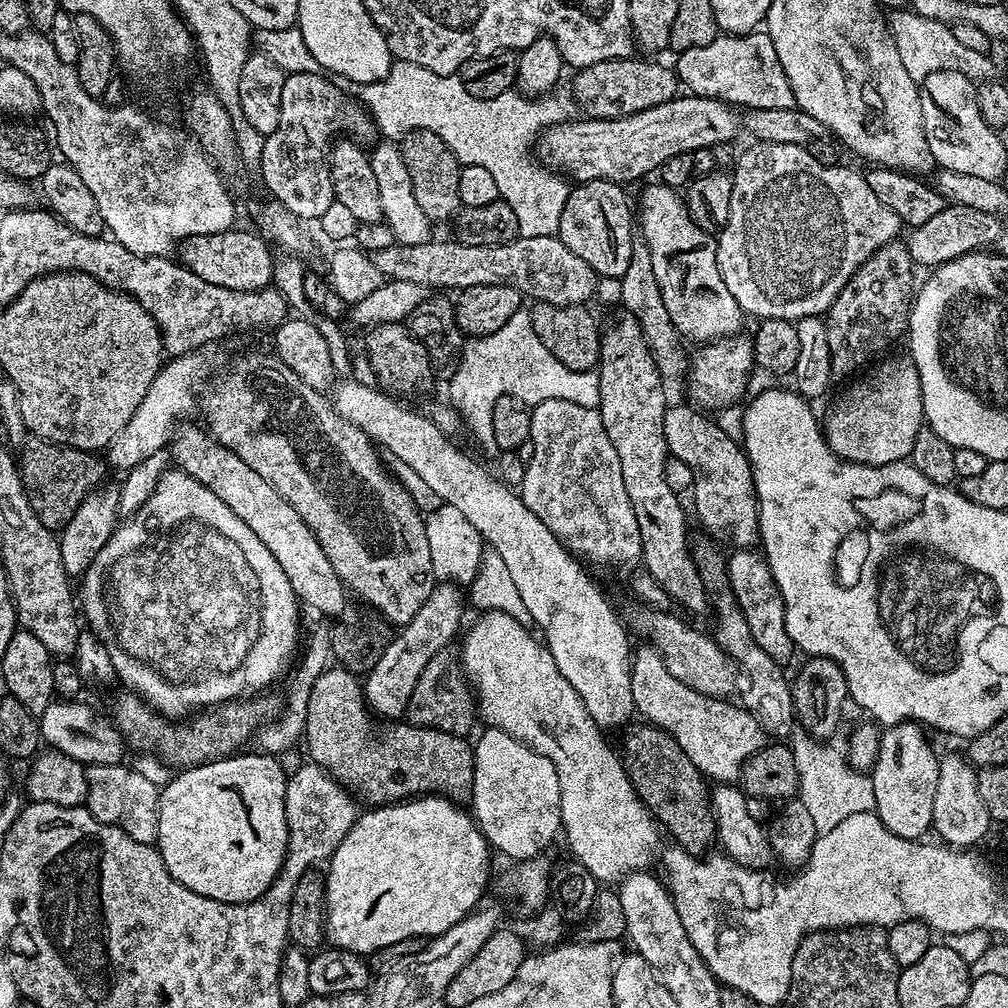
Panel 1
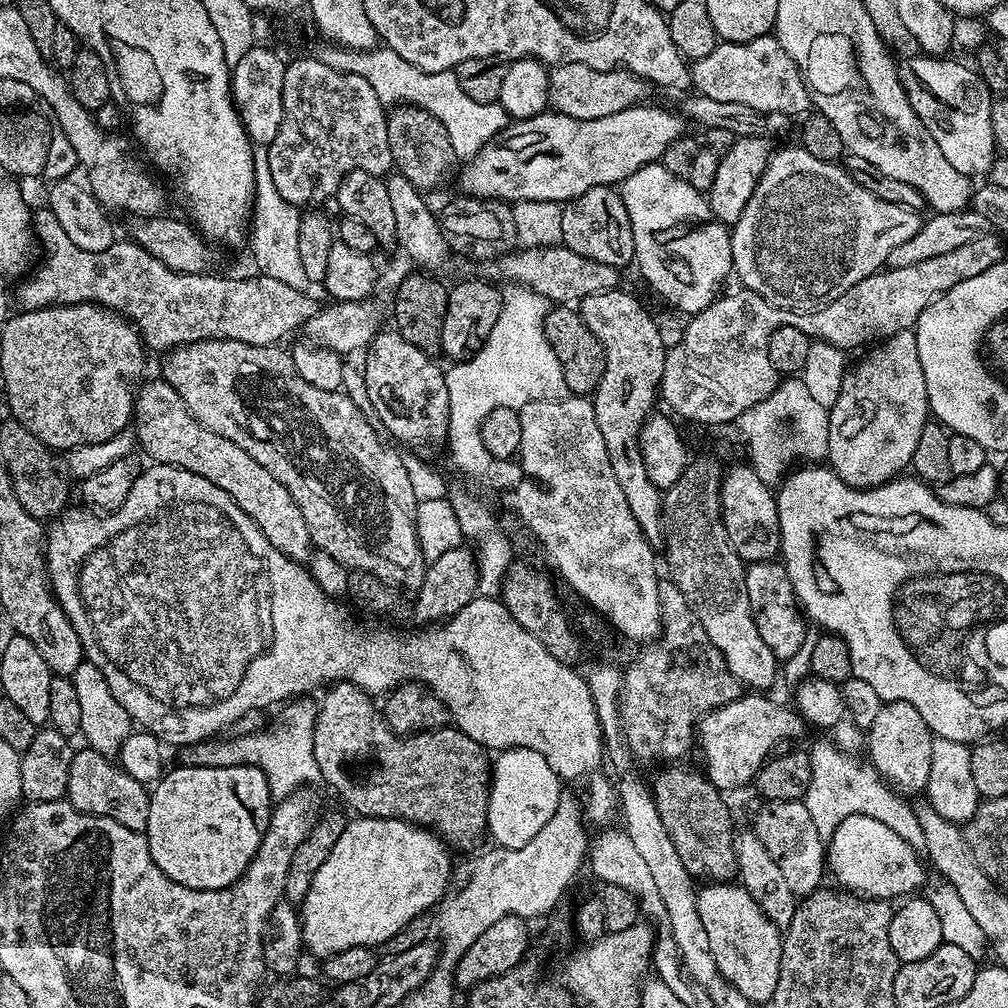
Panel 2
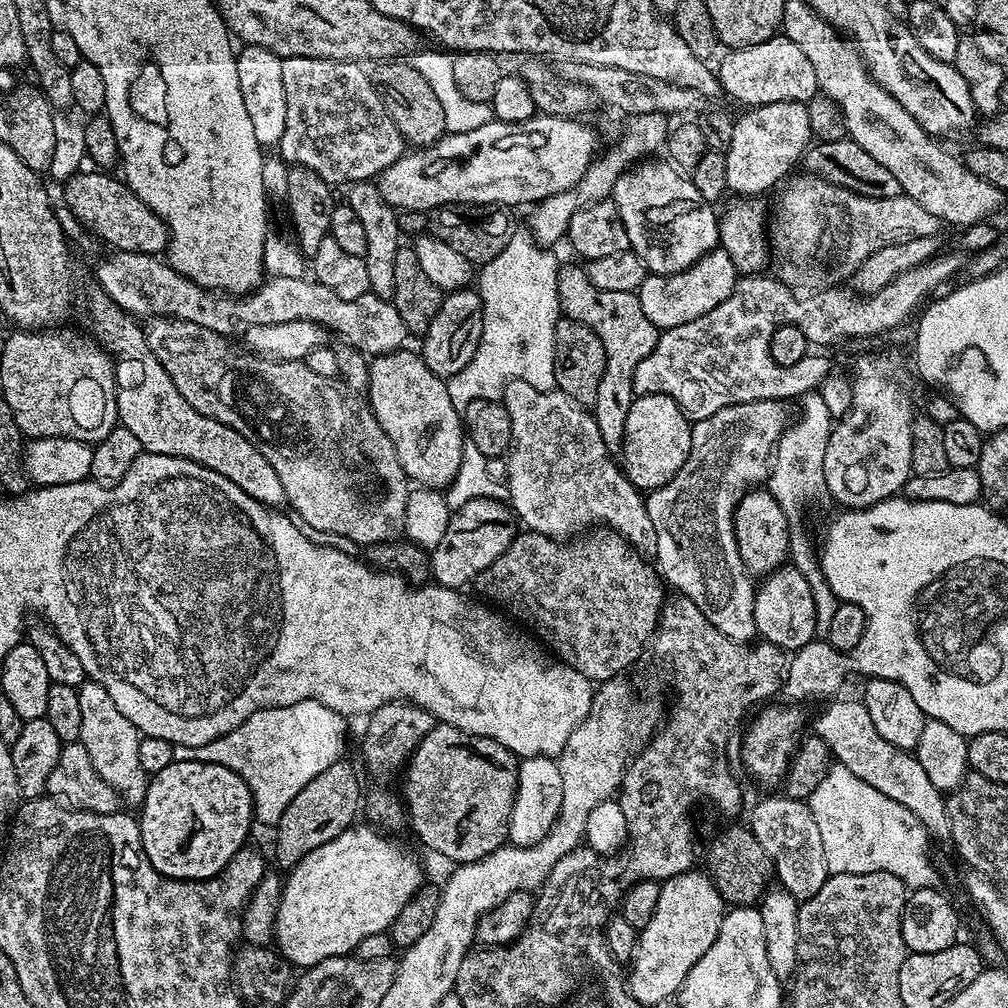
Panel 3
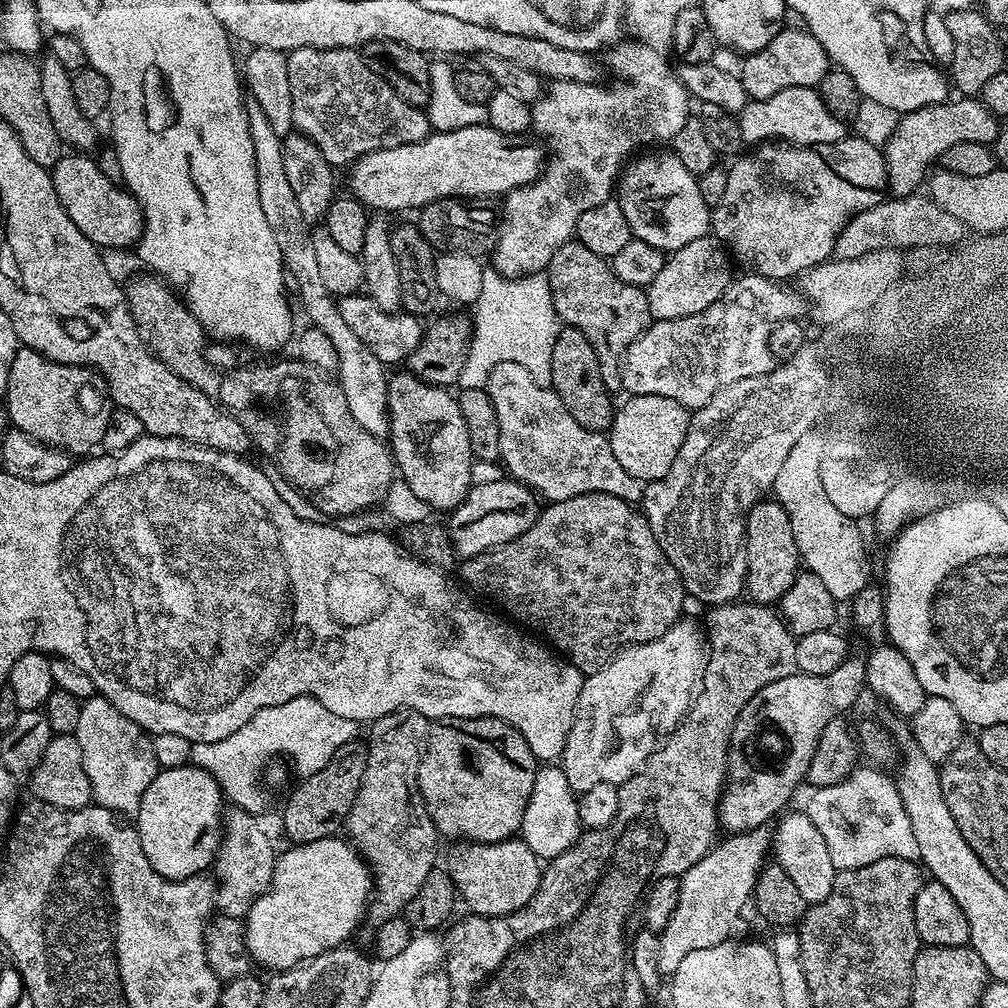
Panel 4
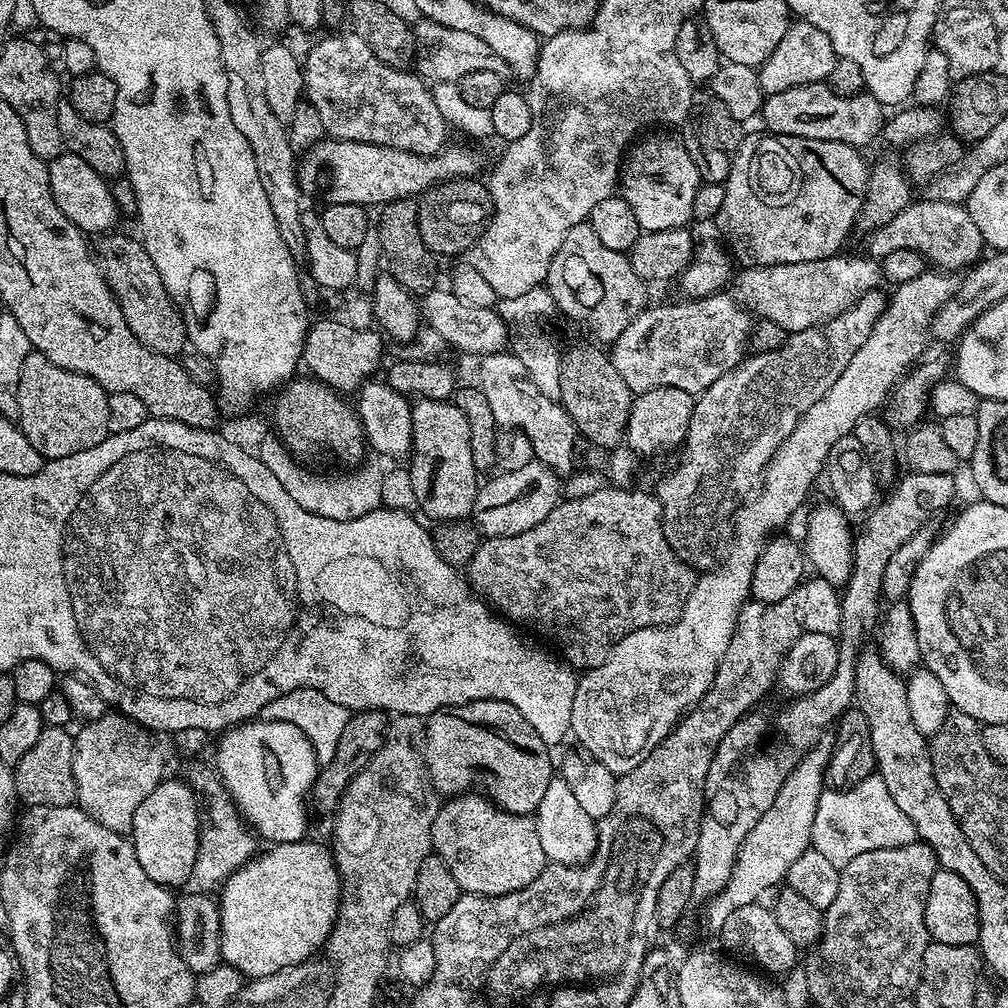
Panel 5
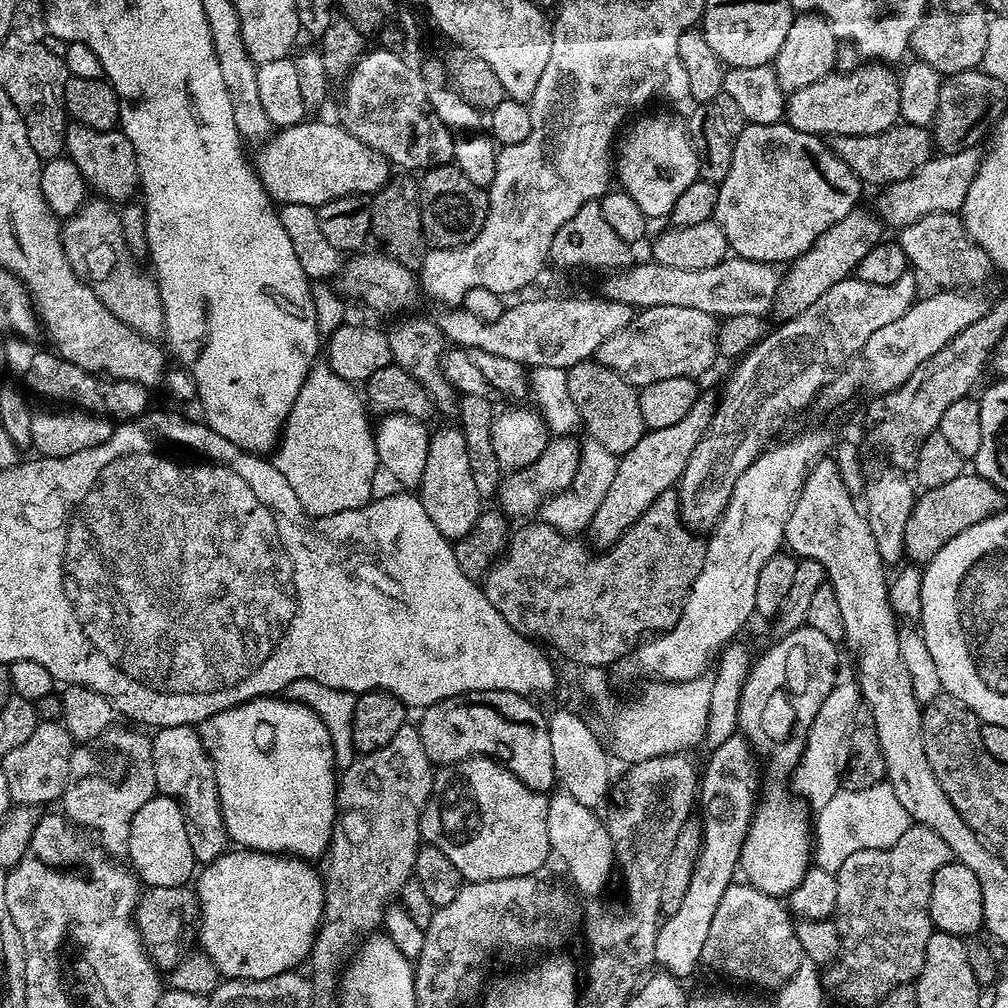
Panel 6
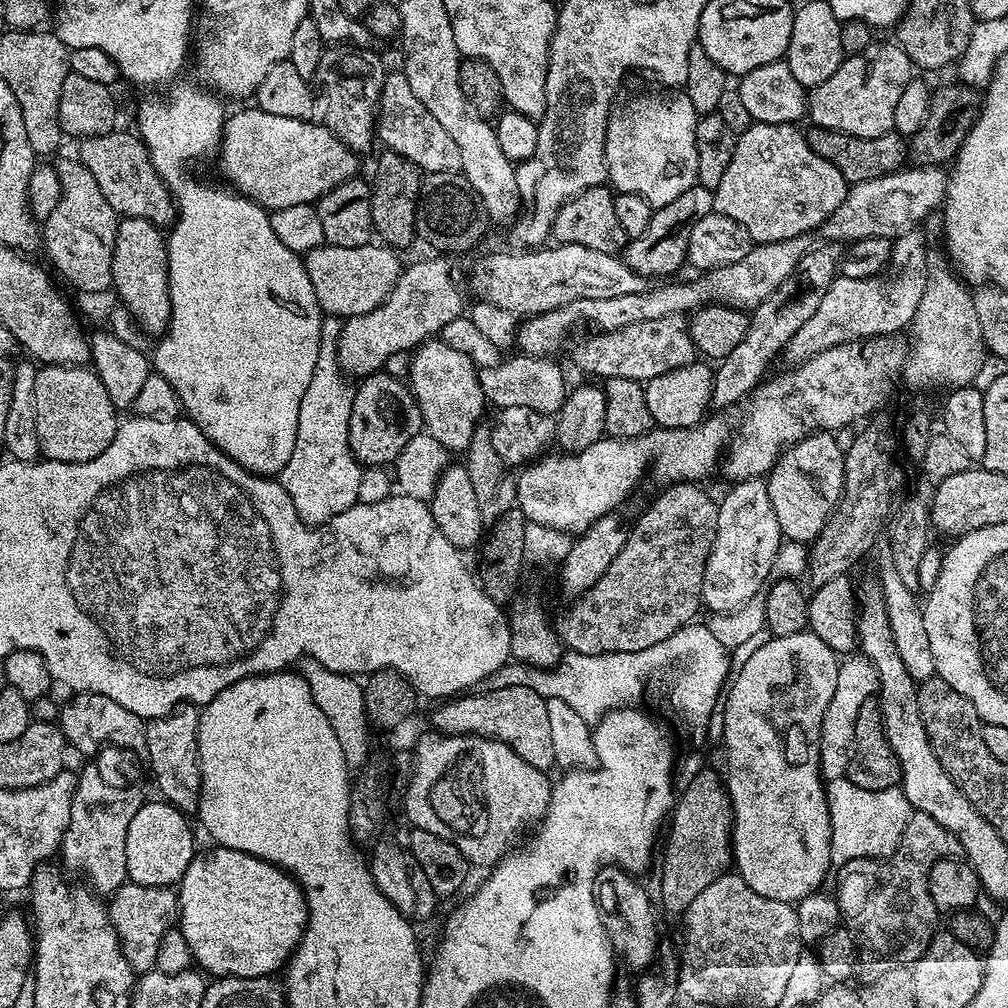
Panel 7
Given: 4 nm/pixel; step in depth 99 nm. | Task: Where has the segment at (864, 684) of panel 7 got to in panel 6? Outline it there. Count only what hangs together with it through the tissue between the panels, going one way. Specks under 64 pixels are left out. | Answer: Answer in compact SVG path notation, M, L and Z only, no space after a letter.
M838 682L832 687L830 694L826 694L826 702L822 702L818 714L814 714L814 722L806 737L804 753L790 777L791 791L809 809L818 810L826 806L826 802L830 802L830 798L834 798L834 794L841 791L844 767L848 765L848 739L852 733L854 714L861 706L859 687L852 682Z

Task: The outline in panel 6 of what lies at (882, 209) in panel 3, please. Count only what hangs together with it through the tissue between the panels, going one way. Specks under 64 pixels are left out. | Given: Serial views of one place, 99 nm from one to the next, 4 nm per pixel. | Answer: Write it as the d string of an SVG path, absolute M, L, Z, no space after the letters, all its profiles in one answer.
M939 212L918 218L918 222L899 229L898 241L909 265L921 277L924 275L930 283L936 284L932 286L964 290L969 286L980 286L994 272L992 259L988 257L986 250L979 248L975 240L970 238L963 219L955 212Z

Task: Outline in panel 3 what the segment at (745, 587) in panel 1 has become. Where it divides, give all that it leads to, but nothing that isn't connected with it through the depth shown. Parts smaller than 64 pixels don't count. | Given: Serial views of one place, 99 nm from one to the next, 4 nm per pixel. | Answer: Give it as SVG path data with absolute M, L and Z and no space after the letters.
M793 566L777 568L759 581L752 613L759 637L769 644L785 650L795 650L817 639L814 594L809 582Z

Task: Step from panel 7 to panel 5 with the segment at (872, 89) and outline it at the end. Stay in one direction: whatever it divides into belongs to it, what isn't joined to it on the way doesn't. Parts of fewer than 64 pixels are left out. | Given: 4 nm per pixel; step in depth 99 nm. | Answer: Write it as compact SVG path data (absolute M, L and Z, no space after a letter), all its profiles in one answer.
M827 83L803 84L794 86L790 90L782 90L773 96L764 97L764 107L762 109L762 121L769 133L778 136L801 136L811 140L833 140L834 142L846 142L855 148L863 149L864 144L868 144L872 139L879 137L884 131L884 121L886 119L885 105L878 102L866 90L859 96L839 96L836 91L828 87Z

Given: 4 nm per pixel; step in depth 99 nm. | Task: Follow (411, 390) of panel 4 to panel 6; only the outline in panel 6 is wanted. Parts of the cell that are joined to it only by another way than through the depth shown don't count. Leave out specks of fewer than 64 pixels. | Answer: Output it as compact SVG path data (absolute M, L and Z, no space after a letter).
M459 427L440 428L428 437L426 470L418 485L418 495L430 522L450 542L460 540L471 529L482 511L482 497L470 474L470 454L466 454L466 438Z

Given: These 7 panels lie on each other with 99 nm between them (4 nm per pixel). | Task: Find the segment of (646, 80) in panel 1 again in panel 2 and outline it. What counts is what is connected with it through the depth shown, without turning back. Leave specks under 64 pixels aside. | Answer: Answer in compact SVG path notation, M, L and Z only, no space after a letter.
M570 62L555 65L549 71L548 77L550 78L549 105L564 116L579 120L610 118L610 114L618 114L627 108L635 108L643 101L640 99L650 91L648 81L636 76L627 68L594 70L585 64Z

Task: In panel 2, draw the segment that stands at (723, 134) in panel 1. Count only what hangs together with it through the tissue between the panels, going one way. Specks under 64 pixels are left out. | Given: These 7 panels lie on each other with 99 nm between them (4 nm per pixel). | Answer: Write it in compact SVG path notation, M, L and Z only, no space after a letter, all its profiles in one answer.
M637 106L627 108L618 114L610 114L610 118L594 118L579 120L564 116L555 110L538 114L529 120L518 120L509 123L500 135L494 137L478 154L474 154L460 172L460 184L465 193L478 196L482 200L503 200L519 202L567 202L586 194L594 186L619 186L623 184L634 170L647 164L657 163L663 157L666 146L679 136L685 135L686 120L683 115L675 116L664 108L644 108Z

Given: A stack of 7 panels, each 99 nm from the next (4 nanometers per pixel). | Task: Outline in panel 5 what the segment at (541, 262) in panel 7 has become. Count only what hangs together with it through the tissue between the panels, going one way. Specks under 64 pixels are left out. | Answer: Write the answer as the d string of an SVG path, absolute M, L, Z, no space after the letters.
M864 254L844 255L827 256L814 262L741 267L734 276L735 295L749 313L770 322L778 322L785 333L815 328L845 312L867 292L875 292L881 287L881 265L875 259Z

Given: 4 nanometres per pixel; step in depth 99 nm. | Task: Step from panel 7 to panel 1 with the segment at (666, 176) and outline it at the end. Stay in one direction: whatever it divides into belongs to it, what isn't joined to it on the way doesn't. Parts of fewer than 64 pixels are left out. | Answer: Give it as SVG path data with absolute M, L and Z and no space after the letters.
M653 182L640 196L638 232L649 247L658 289L679 335L688 342L711 342L737 335L745 315L726 290L726 282L722 282L716 265L716 240L692 221L685 197L677 189Z

